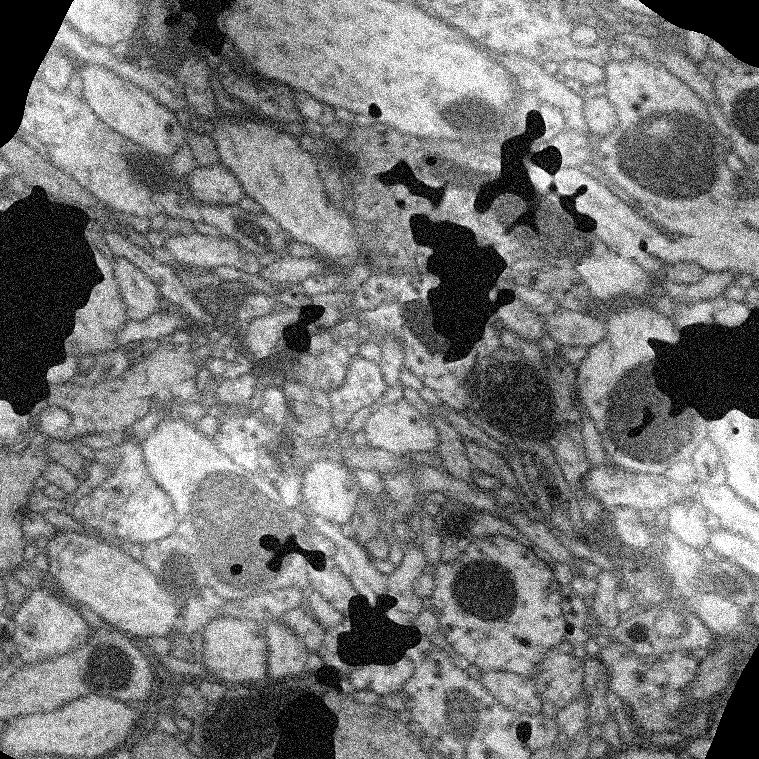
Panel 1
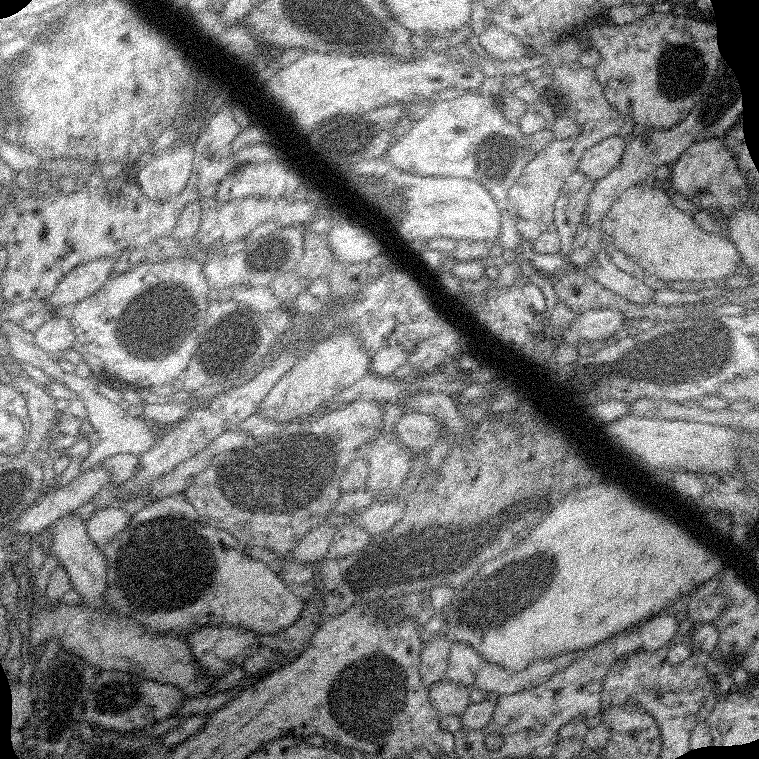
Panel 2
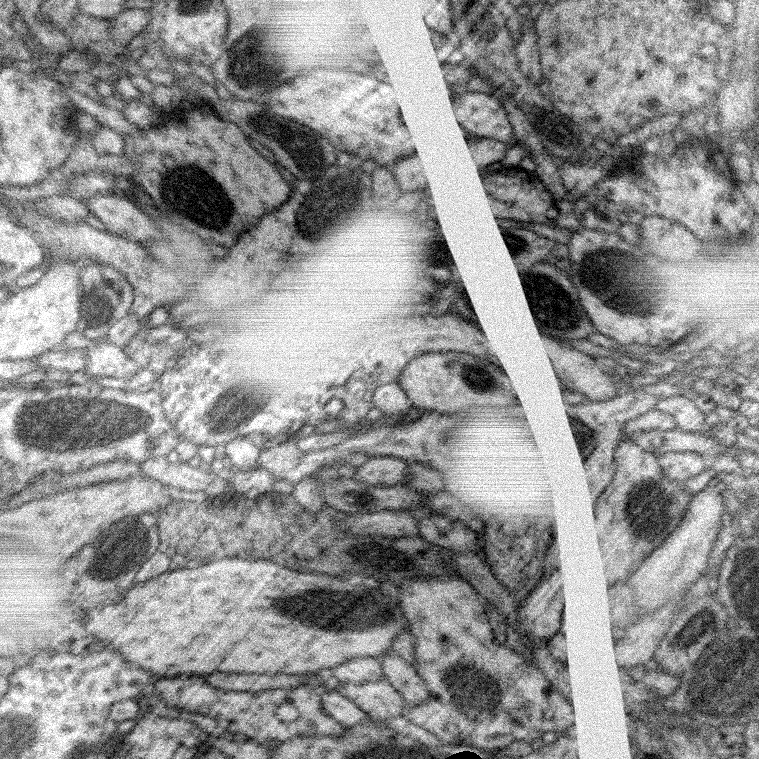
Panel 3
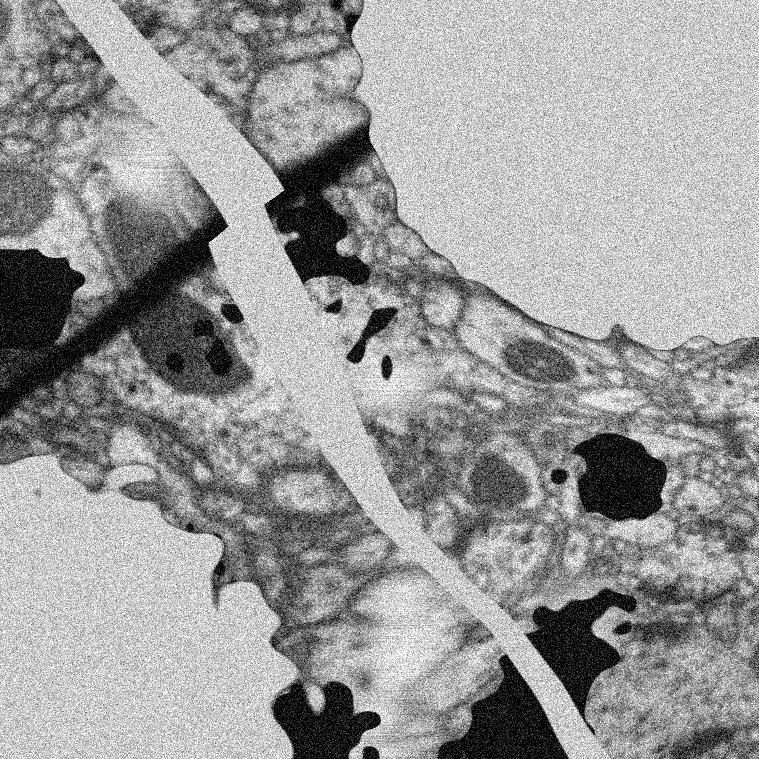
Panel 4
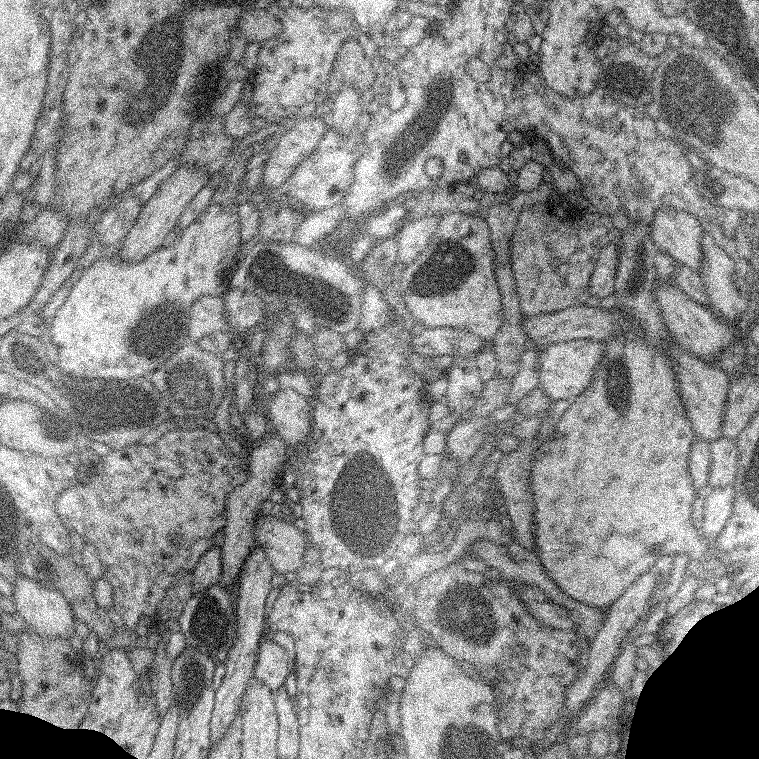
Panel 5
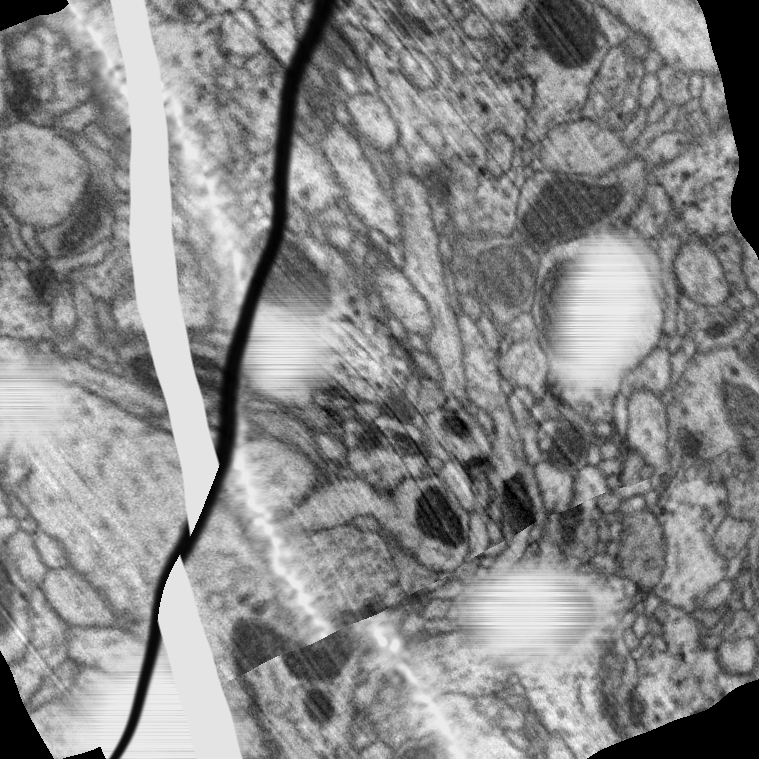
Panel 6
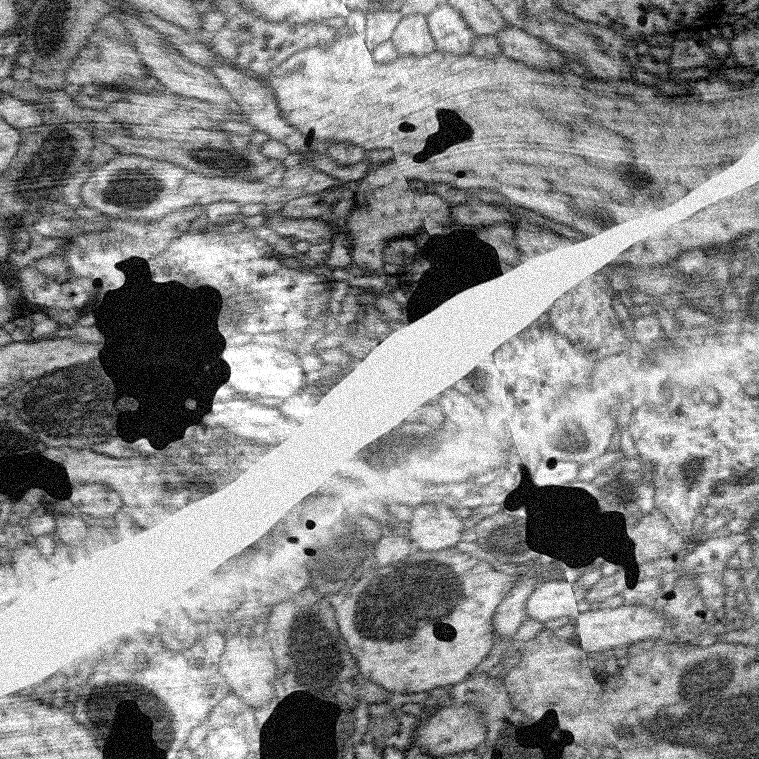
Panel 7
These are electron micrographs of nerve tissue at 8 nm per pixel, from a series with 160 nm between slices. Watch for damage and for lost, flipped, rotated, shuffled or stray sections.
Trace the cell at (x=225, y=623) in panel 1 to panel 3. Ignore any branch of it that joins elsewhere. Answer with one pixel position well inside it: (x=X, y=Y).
(x=479, y=113)

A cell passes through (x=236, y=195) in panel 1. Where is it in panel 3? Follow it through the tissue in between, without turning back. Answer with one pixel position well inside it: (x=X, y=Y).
(x=180, y=475)

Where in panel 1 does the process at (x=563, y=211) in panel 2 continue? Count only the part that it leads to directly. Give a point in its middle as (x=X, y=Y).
(x=92, y=368)

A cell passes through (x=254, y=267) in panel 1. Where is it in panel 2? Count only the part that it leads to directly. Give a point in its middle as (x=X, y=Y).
(x=595, y=325)

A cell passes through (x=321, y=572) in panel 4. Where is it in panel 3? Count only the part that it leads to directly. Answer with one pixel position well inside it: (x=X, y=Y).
(x=385, y=194)

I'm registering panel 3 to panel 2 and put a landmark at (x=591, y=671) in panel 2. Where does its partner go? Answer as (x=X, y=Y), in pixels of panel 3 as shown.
(x=227, y=697)

